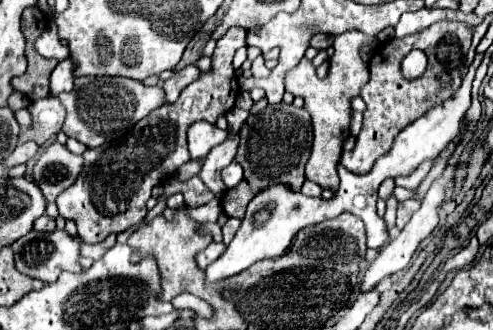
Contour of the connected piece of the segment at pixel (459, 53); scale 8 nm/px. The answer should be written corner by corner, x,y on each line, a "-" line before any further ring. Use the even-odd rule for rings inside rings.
444,19
430,25
424,31
406,35
402,39
394,37
386,41
378,51
374,51
370,59
370,81
360,93
360,97
366,103
364,125
356,137
356,147
350,153
342,155
340,163
356,175
368,173
372,165
390,151
396,135
406,125
414,123
436,103
442,103
444,99
454,95
454,91
462,83
462,77
468,73
468,67
474,59
470,53
470,45
472,45
472,27
462,21
-
412,49
422,49
428,55
428,69
422,77
414,81
406,81
400,75
400,63

